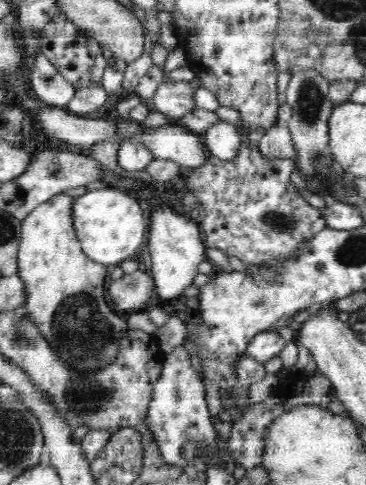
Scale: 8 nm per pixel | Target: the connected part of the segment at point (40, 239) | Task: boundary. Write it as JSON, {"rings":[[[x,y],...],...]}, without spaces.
{"rings":[[[59,193],[47,202],[39,204],[22,220],[22,232],[18,252],[19,276],[27,289],[27,300],[20,309],[21,316],[35,321],[40,334],[49,342],[52,350],[70,369],[85,375],[95,374],[103,366],[117,360],[119,341],[129,336],[127,321],[116,315],[116,310],[105,300],[107,265],[92,261],[79,244],[72,221],[72,203],[75,197]]]}

